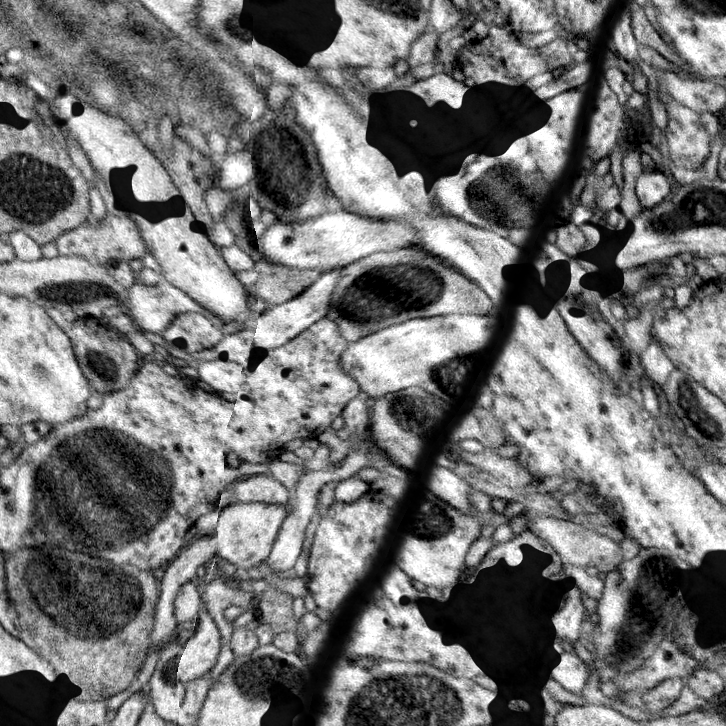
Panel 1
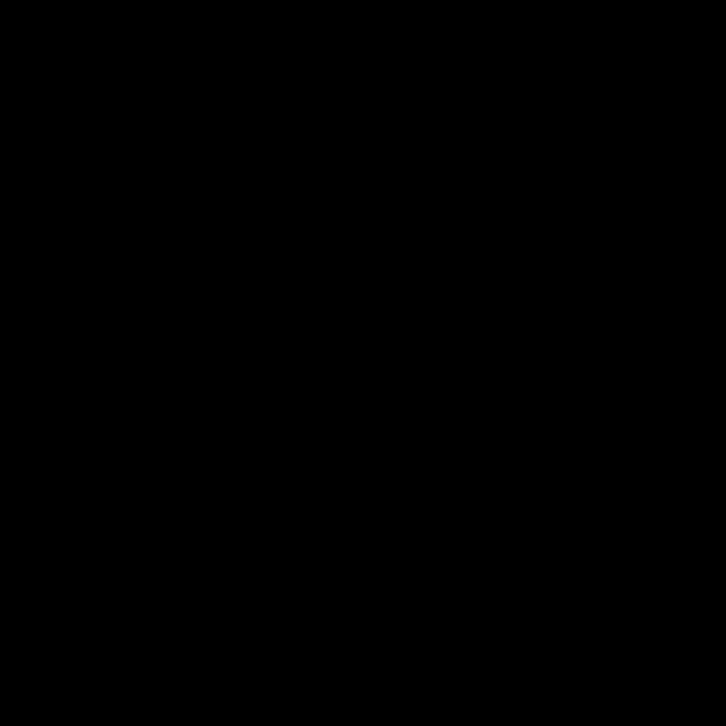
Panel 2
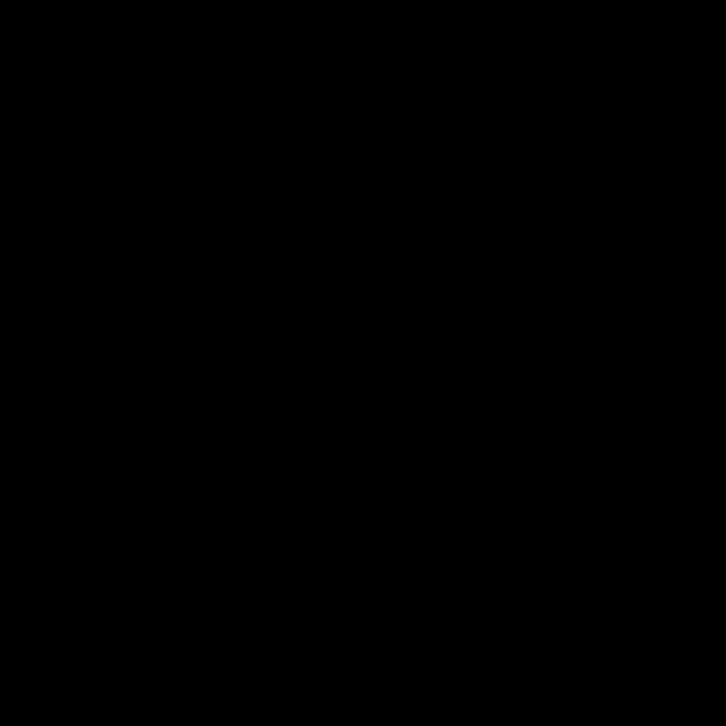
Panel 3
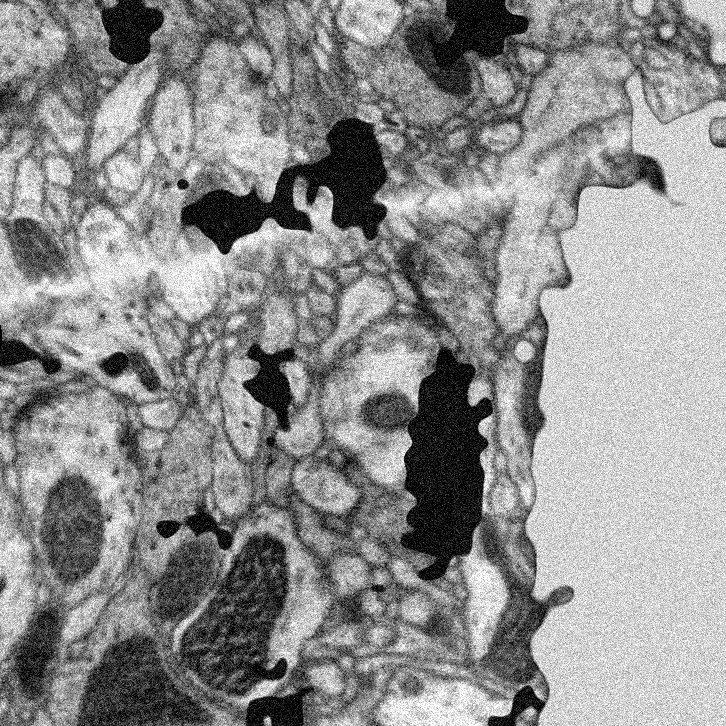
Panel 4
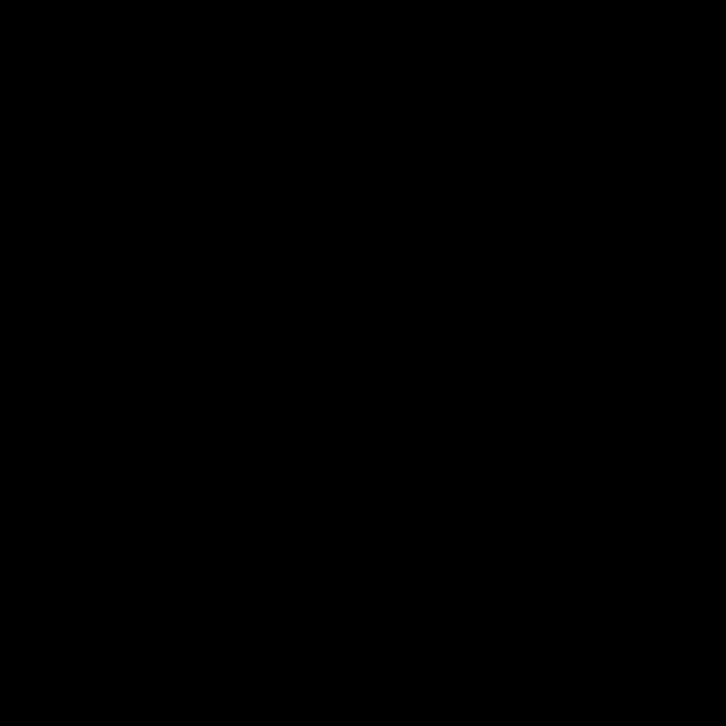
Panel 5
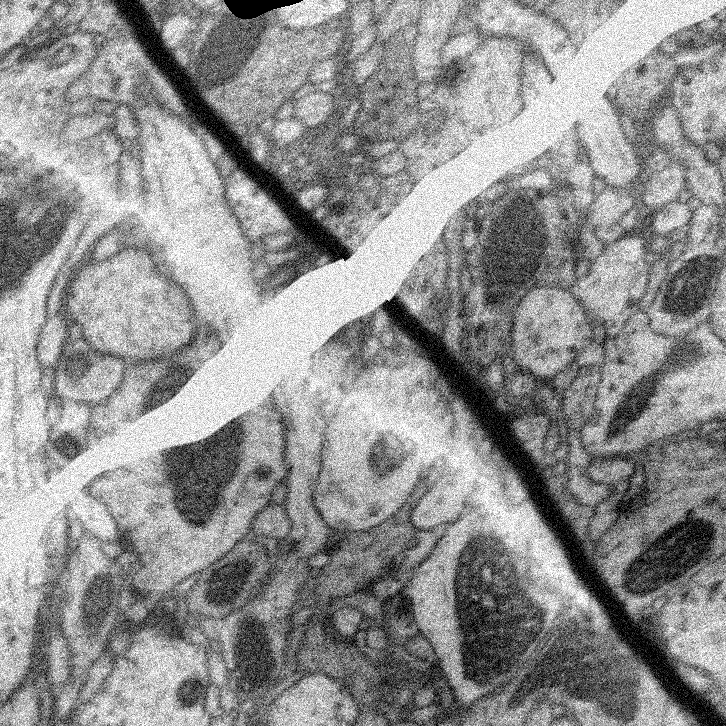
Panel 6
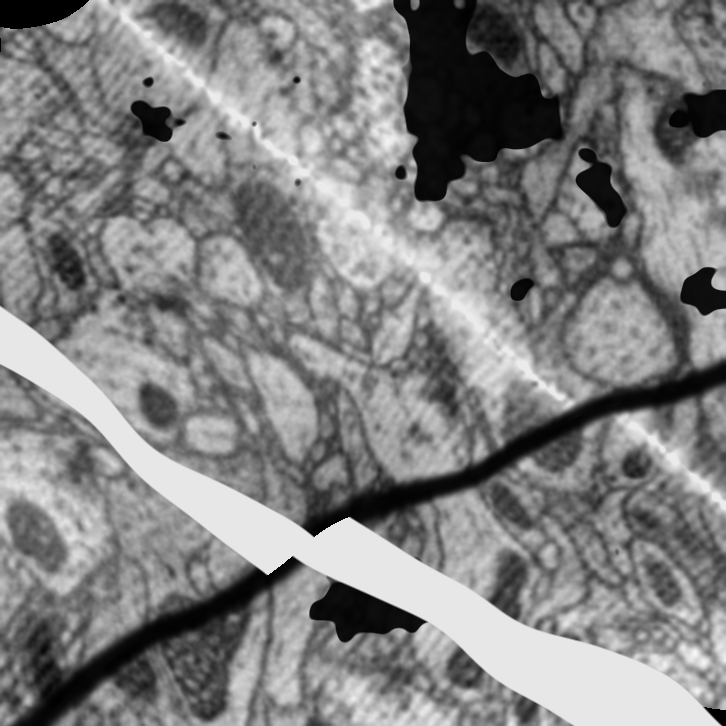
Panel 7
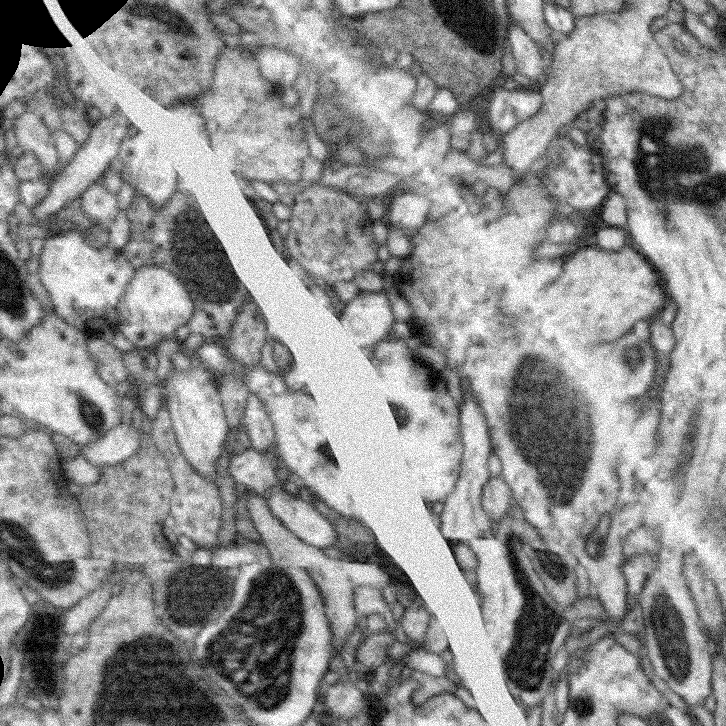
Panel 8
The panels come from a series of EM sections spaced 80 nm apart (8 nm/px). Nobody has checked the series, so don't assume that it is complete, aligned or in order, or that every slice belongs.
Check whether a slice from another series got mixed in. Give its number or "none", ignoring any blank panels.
1

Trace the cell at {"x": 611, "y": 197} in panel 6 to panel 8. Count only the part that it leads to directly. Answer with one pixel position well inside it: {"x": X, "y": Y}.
{"x": 99, "y": 204}

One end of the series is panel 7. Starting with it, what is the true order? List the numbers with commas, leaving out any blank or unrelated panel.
7, 8, 4, 6

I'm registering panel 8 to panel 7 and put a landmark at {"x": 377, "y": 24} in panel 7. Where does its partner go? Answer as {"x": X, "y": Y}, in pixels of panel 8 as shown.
{"x": 355, "y": 29}

